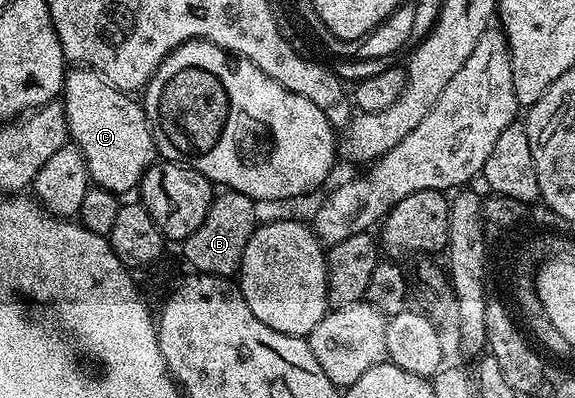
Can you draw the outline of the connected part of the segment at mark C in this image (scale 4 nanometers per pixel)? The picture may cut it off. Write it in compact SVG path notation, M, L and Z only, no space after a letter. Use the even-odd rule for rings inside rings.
M76 64L65 73L62 101L66 112L66 124L68 125L68 137L82 152L86 160L89 179L95 185L109 190L117 196L124 196L127 190L135 191L139 187L144 173L157 161L156 141L152 135L152 129L144 115L144 107L136 102L131 93L119 90L117 86L111 86L97 70L91 70L83 64Z

